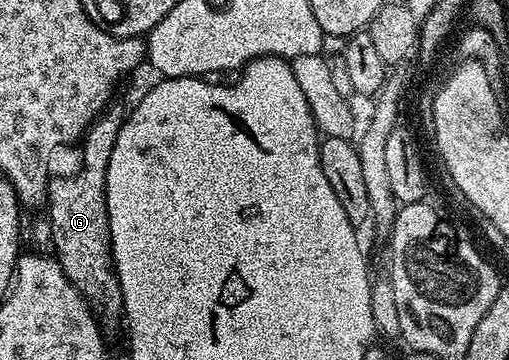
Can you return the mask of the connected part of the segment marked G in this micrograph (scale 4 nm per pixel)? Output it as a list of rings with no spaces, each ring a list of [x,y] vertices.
[[[115,105],[106,110],[91,123],[80,140],[82,147],[82,164],[75,175],[66,175],[63,179],[51,178],[46,188],[48,208],[50,207],[50,239],[54,242],[58,264],[64,269],[68,281],[79,291],[90,305],[91,311],[99,320],[123,318],[122,290],[117,273],[114,272],[114,257],[110,253],[110,226],[106,212],[106,170],[108,157],[112,157],[112,145],[116,145],[116,133],[120,133],[124,111]]]

